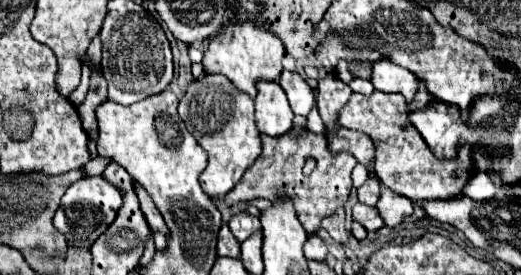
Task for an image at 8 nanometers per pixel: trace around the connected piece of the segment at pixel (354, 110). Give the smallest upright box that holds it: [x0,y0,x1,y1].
[338,81,476,201]

